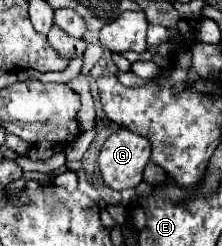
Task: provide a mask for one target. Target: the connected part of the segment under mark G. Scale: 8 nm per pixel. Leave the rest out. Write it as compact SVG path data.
M115 131L99 151L103 183L115 191L135 189L143 181L143 169L151 157L151 143L133 131Z

